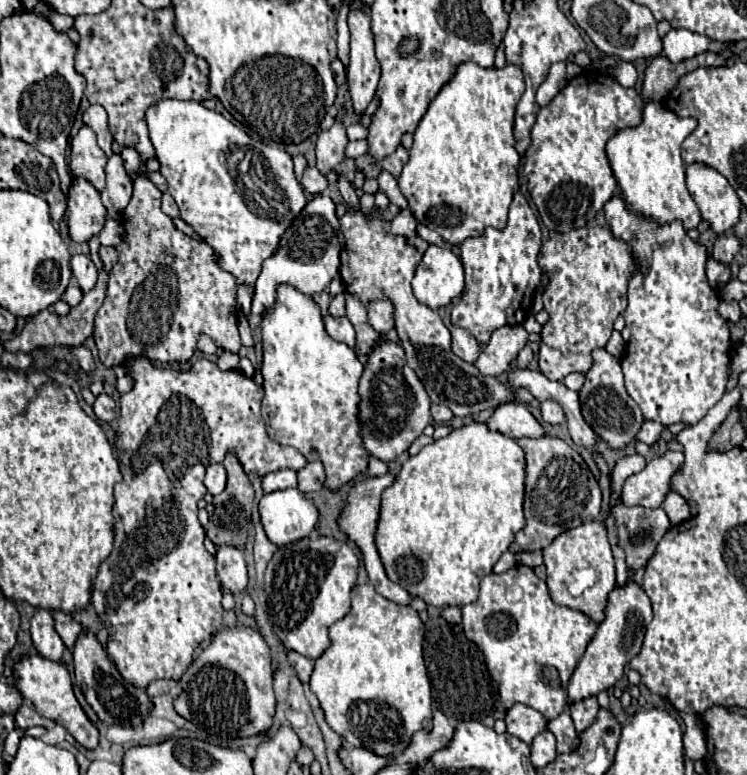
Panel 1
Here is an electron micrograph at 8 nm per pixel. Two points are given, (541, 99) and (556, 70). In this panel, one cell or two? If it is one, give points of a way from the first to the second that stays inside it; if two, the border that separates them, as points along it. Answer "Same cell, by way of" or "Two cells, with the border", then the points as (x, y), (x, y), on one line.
Same cell, by way of (550, 87)

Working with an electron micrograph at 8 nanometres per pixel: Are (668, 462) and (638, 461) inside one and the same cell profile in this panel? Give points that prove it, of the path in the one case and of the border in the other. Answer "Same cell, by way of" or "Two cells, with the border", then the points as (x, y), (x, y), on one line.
Two cells, with the border (620, 497), (621, 489), (623, 488), (626, 478), (629, 478), (630, 476), (632, 476), (632, 474), (641, 472), (646, 467), (647, 461)

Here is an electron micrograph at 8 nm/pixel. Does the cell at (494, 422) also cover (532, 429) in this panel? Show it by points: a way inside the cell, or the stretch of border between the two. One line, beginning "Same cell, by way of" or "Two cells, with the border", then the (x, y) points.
Same cell, by way of (513, 423)

